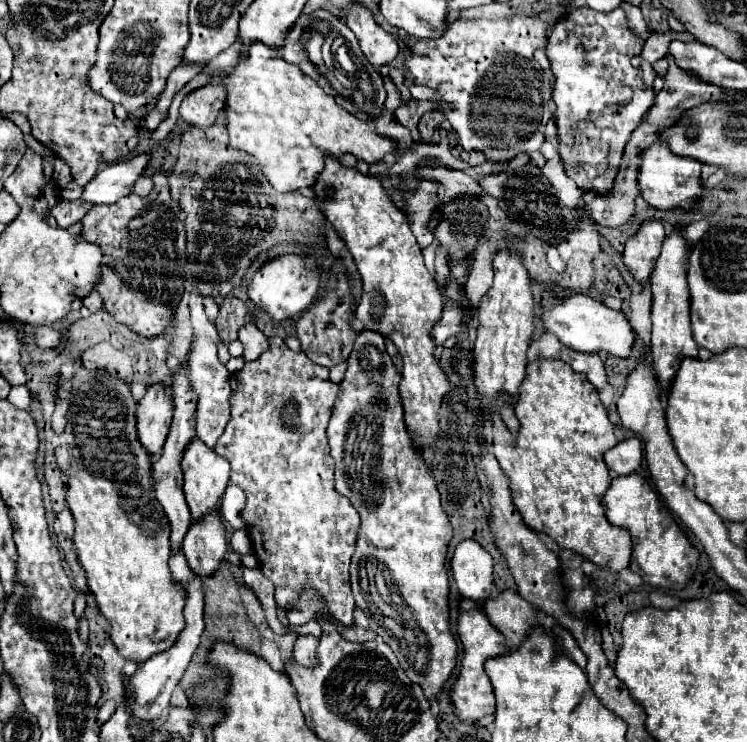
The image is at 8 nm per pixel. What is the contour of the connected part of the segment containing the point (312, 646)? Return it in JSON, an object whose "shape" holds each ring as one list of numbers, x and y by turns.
{"shape":[[299,636,293,650,295,662,303,668,315,668,319,664,317,646,319,646,319,640,315,636]]}

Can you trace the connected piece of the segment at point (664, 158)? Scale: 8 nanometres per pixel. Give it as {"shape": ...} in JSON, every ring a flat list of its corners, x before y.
{"shape":[[657,142,653,146,649,146,647,150,643,150,639,154,641,160,641,168,639,168,639,192,643,196,643,200,655,208,691,208,695,198,699,198,703,194,701,186,701,162,693,160,693,158,683,158,683,156,675,156,665,144]]}

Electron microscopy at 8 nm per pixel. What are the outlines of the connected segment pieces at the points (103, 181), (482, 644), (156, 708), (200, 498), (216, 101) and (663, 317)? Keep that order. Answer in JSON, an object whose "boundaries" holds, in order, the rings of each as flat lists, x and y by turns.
{"boundaries":[[[147,154,133,156,123,162,109,164,107,168,101,168,97,176,83,188,81,200,91,204,113,204,119,198,127,196,131,192,131,186,139,178,139,174,147,168]],[[475,608,475,610,467,610,459,614,457,620,457,632,463,644,463,660,461,660,461,672,451,688,451,700,455,706,455,714,461,720,479,720,487,714,495,714,495,694,493,694,493,686,483,670,483,662,487,658,493,656,501,656,507,652,507,644,503,640,503,636,495,630,495,626,491,626,491,622,487,620,487,616,483,614,483,610]],[[193,574,189,584,187,584,187,596,185,596,185,612,183,612,185,614,185,628,179,634,177,642,169,650,153,654,147,662,143,662,141,670,137,670,131,676,129,684,135,690,135,716,139,716,139,720,155,720,157,722,159,718,165,716,165,712,169,708,171,692,177,686,177,682,181,680,185,668,191,662,191,656,195,654,195,650,199,646,199,638,203,632,203,606,205,606,203,598,205,598,203,596,203,576]],[[195,438,185,448,181,468,183,468,183,492,185,492,185,500,189,504,191,516,201,518,207,512,215,510,229,482,229,462,223,456,219,456,213,448,203,444,203,440]],[[211,84,201,86,193,90,189,96,185,96,179,108,179,116,185,120,185,124,205,130,215,124,217,114,223,108,223,100,225,100,225,88]],[[675,226,673,232,665,238,663,250,655,262,655,270,651,272,651,294,653,294,651,356,653,356,653,368,655,368,663,388,669,388,669,384,679,368,679,362,685,356,697,358,697,344,691,336,691,324,689,324,689,284,687,284,689,250,691,248,685,238,685,228]]]}

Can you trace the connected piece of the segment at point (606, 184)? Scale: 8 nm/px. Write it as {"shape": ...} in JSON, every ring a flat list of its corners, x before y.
{"shape":[[587,6,573,8,553,24,553,36,555,38,547,38,545,54,551,62,551,72,555,76,553,100,557,104,555,118,561,136,559,154,565,162,569,178,573,178,581,190,609,192,617,176,617,168,621,164,621,154,627,144,627,136,637,128,643,114,653,104,653,82,657,74,651,64,641,64,639,68,631,66,629,60,641,54,643,44,631,32,625,12,603,14]]}

